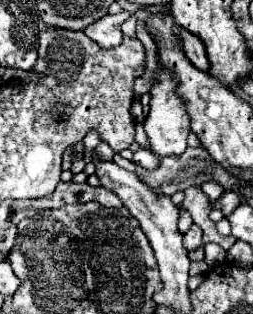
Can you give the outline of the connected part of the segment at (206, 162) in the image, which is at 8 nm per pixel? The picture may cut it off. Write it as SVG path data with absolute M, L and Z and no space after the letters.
M188 147L186 153L182 155L174 155L174 157L162 157L158 167L148 171L148 169L142 169L138 165L134 165L132 161L128 159L122 159L118 153L114 155L114 163L126 171L132 171L138 175L138 179L142 183L146 183L150 189L154 189L158 195L174 195L176 191L184 191L186 187L192 187L192 185L202 185L206 181L216 181L220 183L226 191L234 191L234 181L230 181L230 177L226 177L226 173L222 173L222 169L218 169L218 165L214 165L214 161L210 161L210 155L206 153L206 149L198 147L198 149L192 149Z

